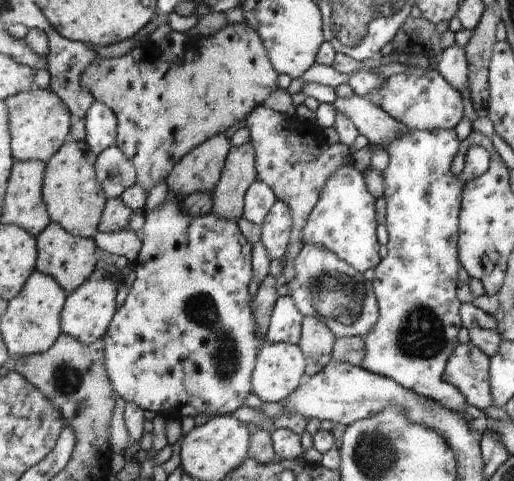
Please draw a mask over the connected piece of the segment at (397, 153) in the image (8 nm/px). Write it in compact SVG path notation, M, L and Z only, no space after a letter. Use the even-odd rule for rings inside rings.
M404 127L402 129L402 134L394 140L394 142L390 142L388 146L385 146L386 152L388 152L389 163L388 166L383 170L383 178L385 182L385 187L383 190L383 196L386 200L386 230L388 231L389 240L386 244L386 248L388 248L388 254L384 258L383 262L379 264L378 267L374 269L375 277L372 283L372 290L375 292L375 296L378 298L379 305L379 322L376 323L376 326L372 328L372 332L368 332L366 336L364 336L364 358L362 358L362 364L360 367L368 369L368 372L376 373L380 376L386 376L395 380L398 384L404 385L404 388L408 390L414 390L420 396L424 398L429 398L432 401L440 404L440 406L444 406L444 408L448 408L450 412L452 410L464 410L466 406L468 406L468 402L466 402L466 398L464 398L464 394L460 392L456 386L446 382L442 375L444 374L445 366L447 363L447 359L450 354L454 352L454 348L458 346L458 332L460 332L460 328L462 328L462 320L460 319L460 302L458 302L458 298L456 298L456 286L458 286L458 268L460 268L460 262L458 262L458 236L460 232L458 232L458 212L461 209L462 202L462 193L464 190L464 184L466 182L470 182L472 178L476 178L476 176L480 176L480 174L484 174L486 170L488 170L488 166L490 163L490 157L488 152L484 150L484 148L472 148L472 152L468 152L467 164L466 168L464 168L464 176L454 176L451 171L451 164L453 163L454 157L459 149L458 134L456 134L456 130L454 129L432 129L432 130L416 130L413 128Z

